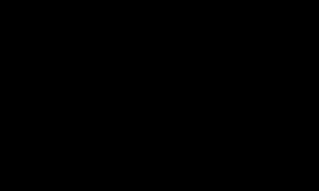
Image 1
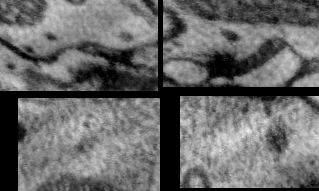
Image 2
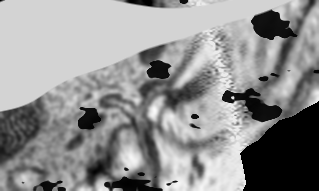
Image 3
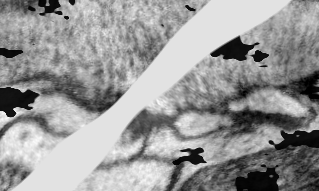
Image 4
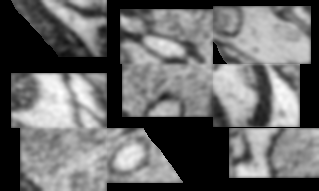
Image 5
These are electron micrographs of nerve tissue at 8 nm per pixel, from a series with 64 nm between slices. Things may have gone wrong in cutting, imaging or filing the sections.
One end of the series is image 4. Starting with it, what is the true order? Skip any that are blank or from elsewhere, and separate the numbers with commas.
4, 2, 5, 3

